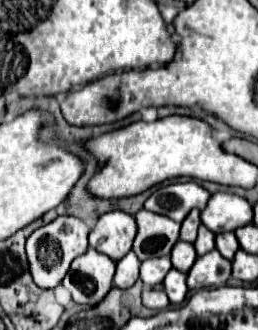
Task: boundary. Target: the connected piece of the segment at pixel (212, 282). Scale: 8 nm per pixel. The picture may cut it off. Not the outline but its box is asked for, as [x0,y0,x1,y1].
[188,249,232,291]

